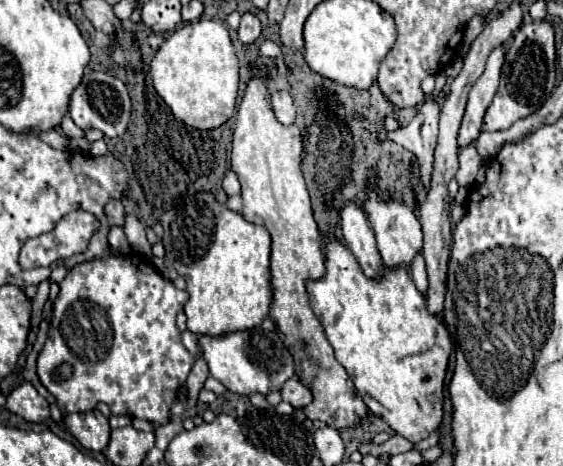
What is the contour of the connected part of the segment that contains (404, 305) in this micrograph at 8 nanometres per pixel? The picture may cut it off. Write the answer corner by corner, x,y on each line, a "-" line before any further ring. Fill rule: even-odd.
333,241
327,245
325,269
325,277
321,281
309,281
307,291
313,313
319,317
325,329
325,335
335,349
337,361
353,379
371,413
381,417
397,435
409,439
411,443
427,439
433,431
439,429
443,417
443,381
453,347
447,327
443,325
439,315
429,315
425,297
415,289
405,267
385,267
383,277
379,281
371,281
355,263
351,251
-
413,355
421,355
421,361
405,361

